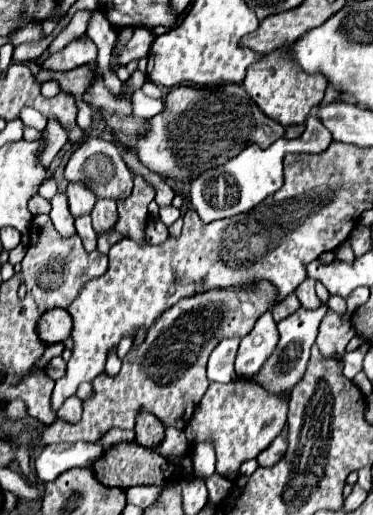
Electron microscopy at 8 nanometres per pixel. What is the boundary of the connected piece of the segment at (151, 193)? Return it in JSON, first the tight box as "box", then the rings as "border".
{"box":[114,174,156,242],"border":[[[136,174],[132,194],[124,200],[118,200],[118,222],[114,230],[142,242],[144,226],[148,220],[148,204],[154,200],[154,196],[156,196],[154,186]]]}

